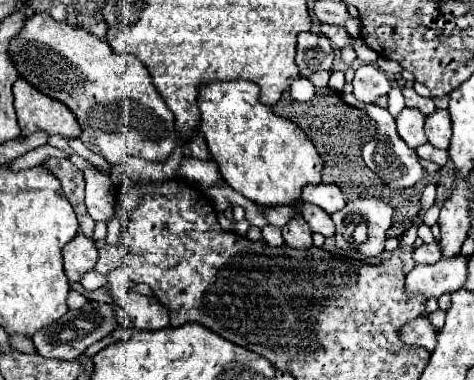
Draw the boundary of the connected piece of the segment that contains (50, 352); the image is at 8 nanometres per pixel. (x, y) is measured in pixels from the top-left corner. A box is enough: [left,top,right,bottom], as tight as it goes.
[32,301,118,361]

